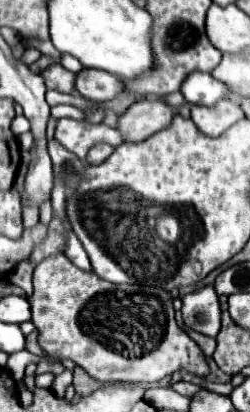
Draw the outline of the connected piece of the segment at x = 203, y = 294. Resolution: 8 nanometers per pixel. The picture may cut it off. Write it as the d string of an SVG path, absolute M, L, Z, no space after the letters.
M213 284L183 296L181 312L189 328L205 336L217 336L219 320L221 320L221 306L219 306L219 296Z

